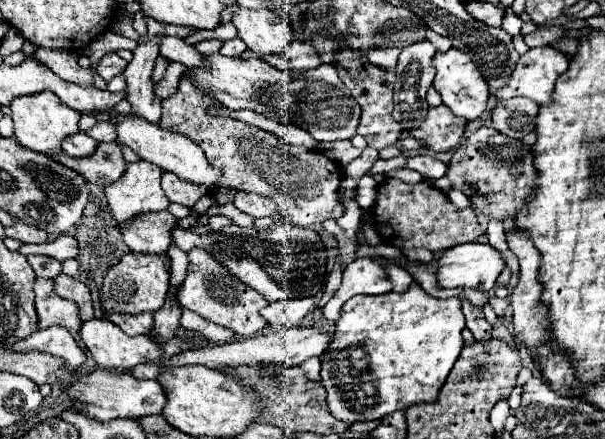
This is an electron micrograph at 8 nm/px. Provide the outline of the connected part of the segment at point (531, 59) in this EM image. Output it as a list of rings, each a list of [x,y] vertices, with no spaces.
[[[553,47],[529,49],[519,59],[507,85],[497,89],[495,95],[499,99],[527,97],[533,99],[537,105],[549,105],[553,99],[555,81],[567,67],[567,57]]]

